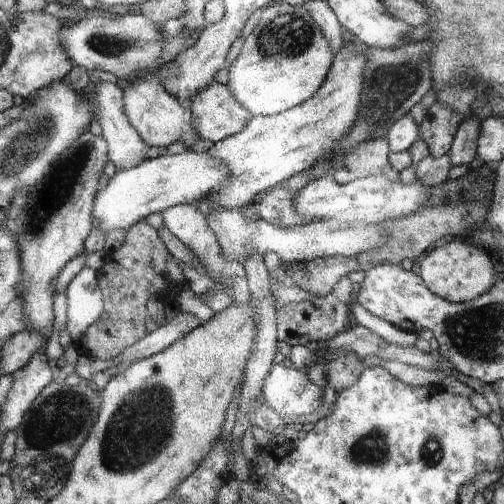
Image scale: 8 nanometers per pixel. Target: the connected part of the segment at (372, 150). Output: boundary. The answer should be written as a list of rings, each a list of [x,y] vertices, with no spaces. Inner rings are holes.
[[[387,136],[372,140],[372,142],[364,142],[356,150],[348,152],[344,166],[356,179],[371,175],[386,176],[390,180],[399,178],[399,171],[390,162],[390,146]]]

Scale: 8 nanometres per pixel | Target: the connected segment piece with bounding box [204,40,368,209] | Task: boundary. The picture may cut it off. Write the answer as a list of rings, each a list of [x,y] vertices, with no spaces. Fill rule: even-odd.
[[[349,40],[342,44],[342,48],[335,53],[335,61],[332,62],[327,80],[312,98],[283,113],[251,117],[251,121],[238,134],[233,134],[214,144],[207,154],[224,162],[224,166],[230,170],[230,176],[228,176],[230,184],[204,199],[213,202],[215,208],[242,209],[254,205],[257,197],[278,187],[281,182],[288,180],[298,172],[312,168],[318,162],[322,162],[324,158],[332,158],[334,156],[332,152],[335,154],[338,152],[340,140],[346,138],[344,134],[348,134],[348,130],[355,125],[355,118],[359,114],[360,90],[363,89],[364,82],[362,66],[366,64],[366,58],[362,54],[358,54],[358,50],[368,50],[368,47],[361,42],[354,43]]]

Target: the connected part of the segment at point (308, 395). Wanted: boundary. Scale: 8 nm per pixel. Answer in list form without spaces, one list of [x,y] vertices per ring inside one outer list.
[[[289,363],[273,364],[261,388],[262,404],[281,417],[303,419],[322,404],[322,388]]]

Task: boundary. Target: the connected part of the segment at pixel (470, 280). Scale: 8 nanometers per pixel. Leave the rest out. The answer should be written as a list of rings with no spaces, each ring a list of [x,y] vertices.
[[[457,239],[443,241],[433,247],[416,266],[417,273],[423,278],[432,294],[436,294],[448,302],[475,301],[486,294],[494,284],[494,266],[492,260],[472,244],[464,244]]]

